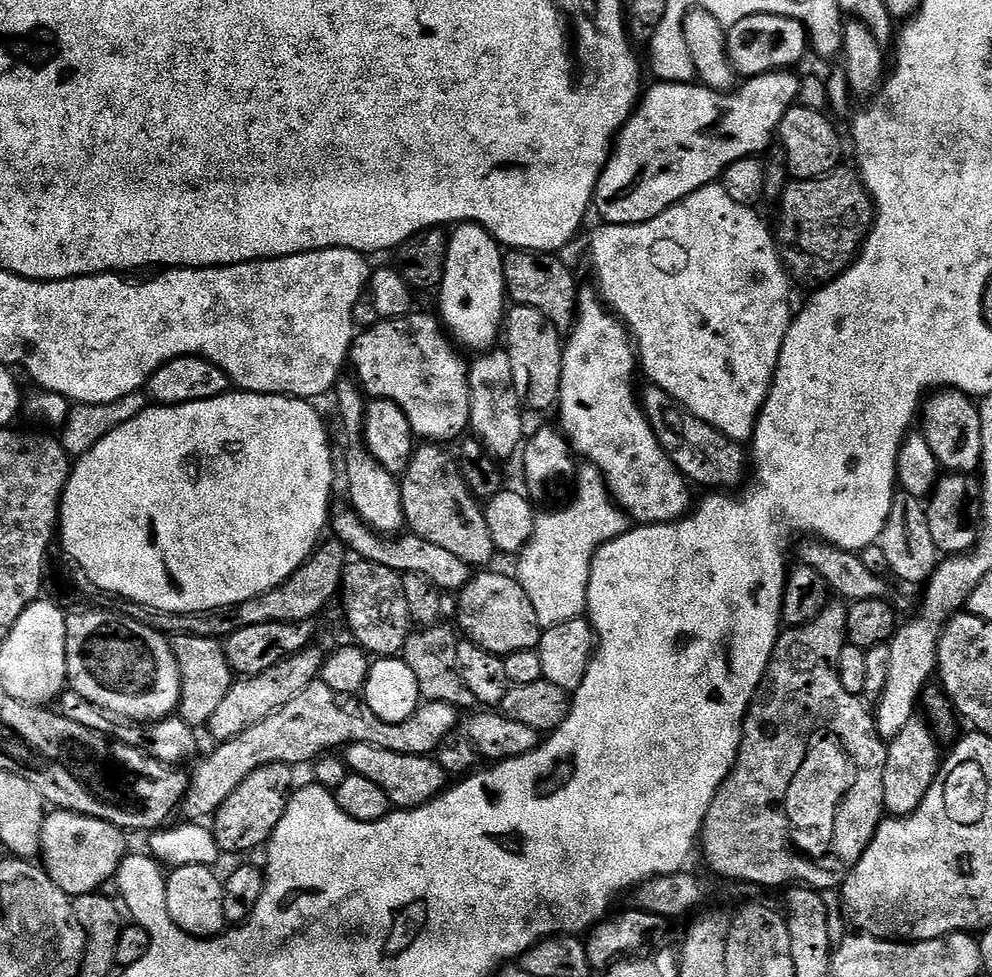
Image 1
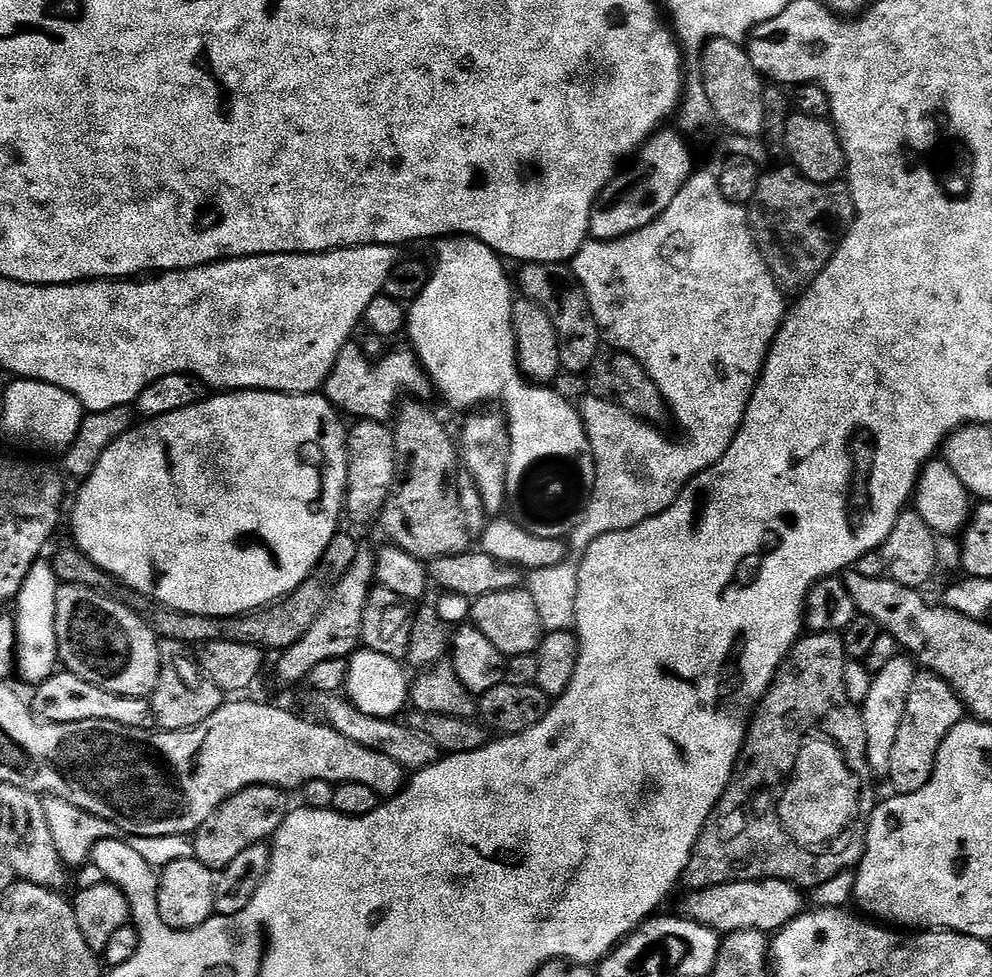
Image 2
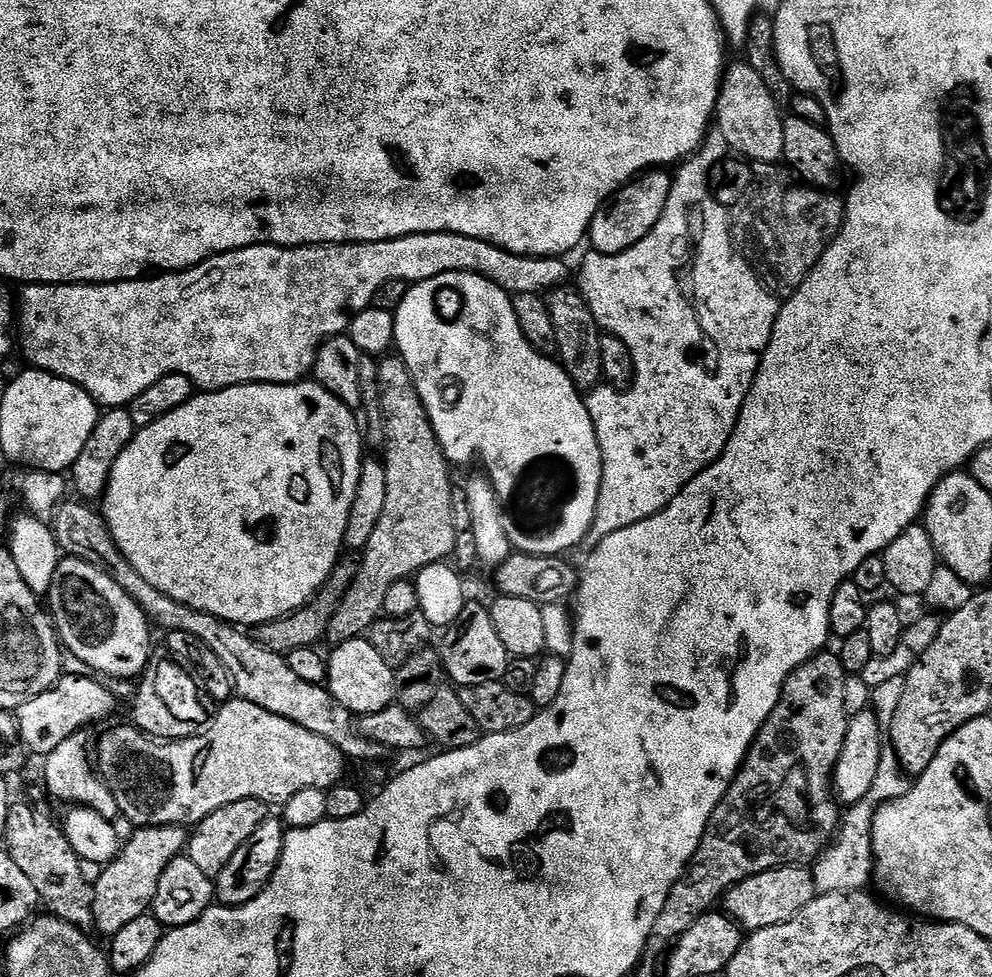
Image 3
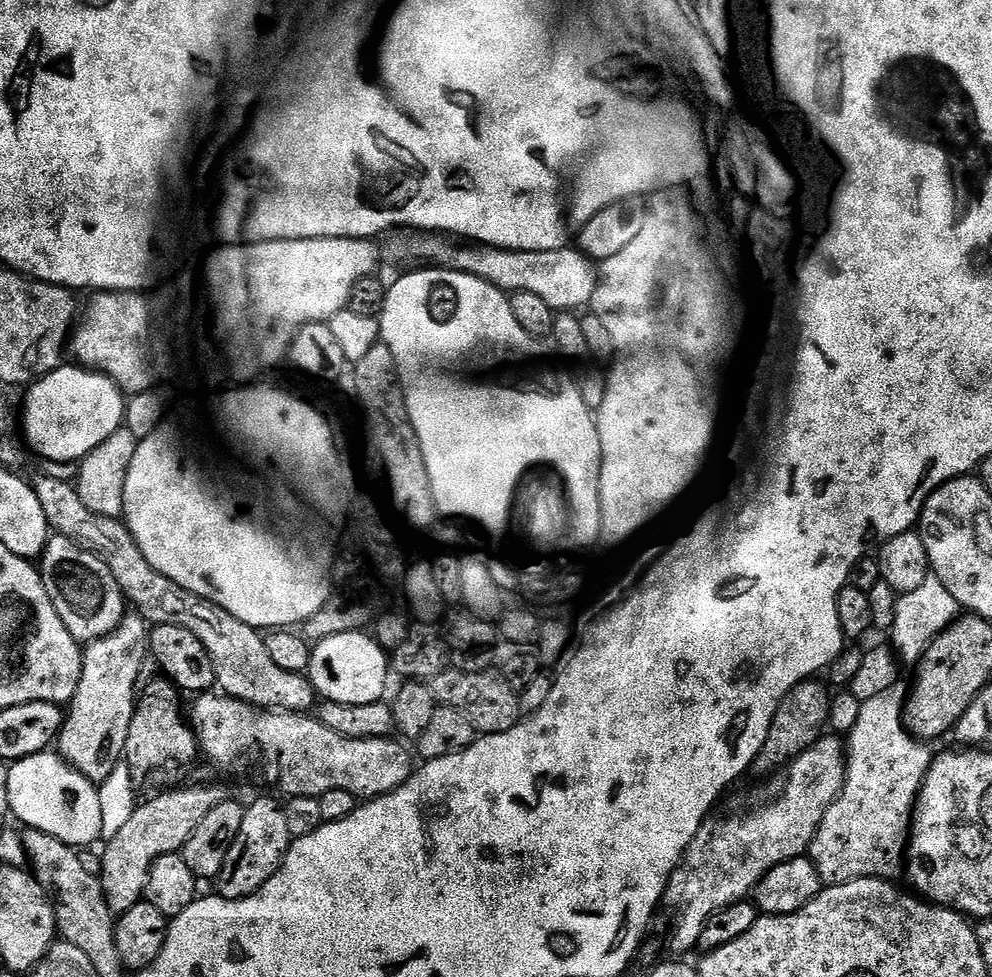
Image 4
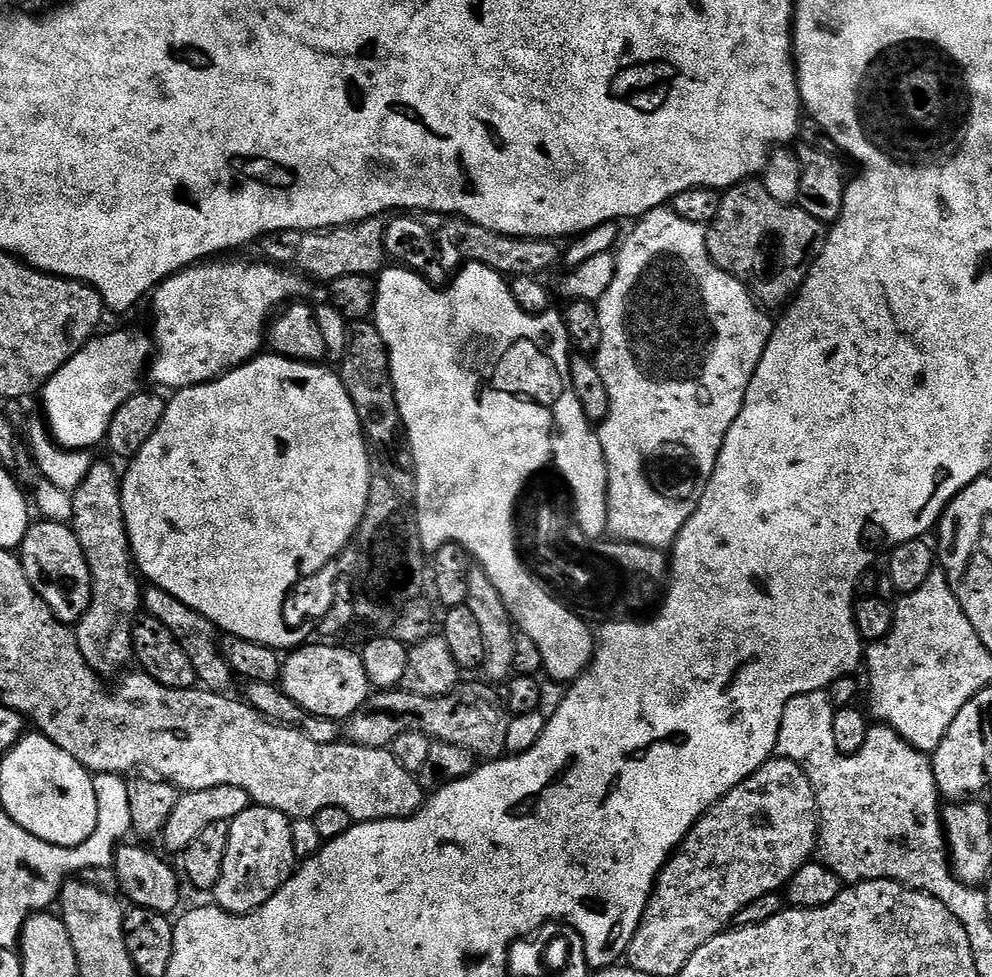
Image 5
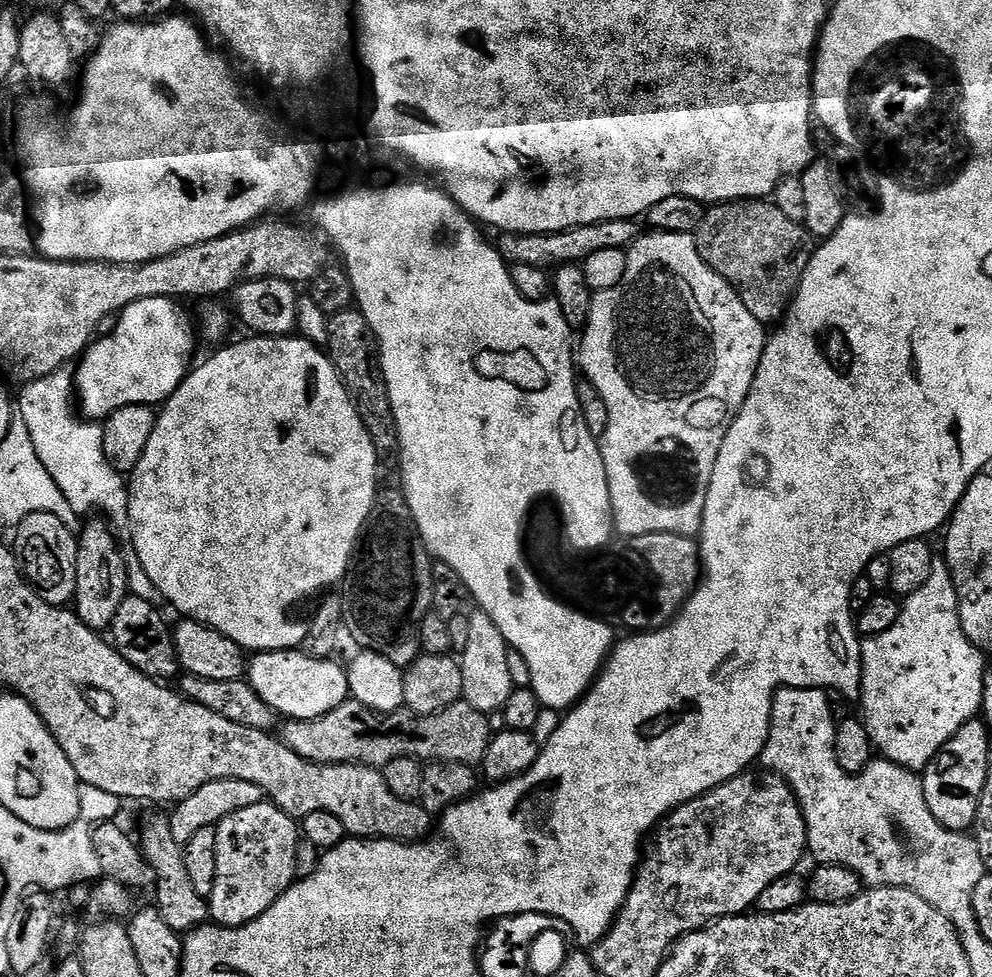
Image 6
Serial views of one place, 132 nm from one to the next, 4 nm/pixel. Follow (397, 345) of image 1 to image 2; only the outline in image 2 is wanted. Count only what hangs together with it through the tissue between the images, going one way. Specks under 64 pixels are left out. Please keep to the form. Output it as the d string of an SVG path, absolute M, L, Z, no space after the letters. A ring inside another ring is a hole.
M349 342L338 354L338 362L334 362L334 370L330 370L322 392L345 417L388 422L398 408L396 396L424 402L429 399L428 395L433 395L434 389L428 373L411 347L405 346L397 352L389 351L373 362L356 343Z

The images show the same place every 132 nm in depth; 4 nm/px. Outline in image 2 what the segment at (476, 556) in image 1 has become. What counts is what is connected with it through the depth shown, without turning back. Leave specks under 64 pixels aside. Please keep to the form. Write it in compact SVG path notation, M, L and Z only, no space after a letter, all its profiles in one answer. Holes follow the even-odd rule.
M408 398L399 405L394 416L394 434L396 446L396 481L390 490L390 498L386 498L386 506L380 512L378 527L387 543L393 548L406 550L406 554L414 554L420 560L431 562L439 556L449 556L469 551L470 533L466 526L466 518L462 518L460 491L456 488L458 475L458 444L448 433L448 428L428 409L427 403L415 398Z

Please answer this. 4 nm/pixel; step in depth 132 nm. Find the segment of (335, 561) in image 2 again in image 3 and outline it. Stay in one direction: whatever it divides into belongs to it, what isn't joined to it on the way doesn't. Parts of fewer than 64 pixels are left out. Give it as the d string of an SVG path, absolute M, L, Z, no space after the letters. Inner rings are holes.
M341 558L337 560L331 574L326 578L326 582L316 591L315 596L307 604L304 604L298 610L294 610L288 616L271 620L265 624L255 625L250 632L252 639L266 650L281 654L319 645L319 640L323 641L327 637L330 618L334 618L342 598L346 598L346 594L351 590L359 569L359 559L347 560L347 558Z

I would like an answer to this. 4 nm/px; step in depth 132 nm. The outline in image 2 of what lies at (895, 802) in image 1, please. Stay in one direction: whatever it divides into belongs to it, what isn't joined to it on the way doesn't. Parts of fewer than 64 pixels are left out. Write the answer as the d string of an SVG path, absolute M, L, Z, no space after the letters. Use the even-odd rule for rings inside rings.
M927 670L921 671L910 686L910 698L906 698L906 712L902 714L902 726L898 726L898 738L890 753L890 770L886 777L892 783L893 793L905 796L914 794L930 782L936 769L938 750L946 742L946 734L965 719L966 709L956 691L945 680Z

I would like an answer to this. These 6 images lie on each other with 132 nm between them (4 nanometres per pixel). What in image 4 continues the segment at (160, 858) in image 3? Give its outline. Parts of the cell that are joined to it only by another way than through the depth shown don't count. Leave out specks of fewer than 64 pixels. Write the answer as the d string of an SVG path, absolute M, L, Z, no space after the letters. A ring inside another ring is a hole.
M188 788L164 792L146 804L137 803L134 814L130 814L130 822L126 822L126 826L107 841L104 857L100 860L98 879L112 913L130 910L144 900L154 862L163 856L177 855L190 834L194 834L198 822L202 822L202 818L206 818L206 814L210 814L210 810L214 810L221 801L221 794L212 788Z

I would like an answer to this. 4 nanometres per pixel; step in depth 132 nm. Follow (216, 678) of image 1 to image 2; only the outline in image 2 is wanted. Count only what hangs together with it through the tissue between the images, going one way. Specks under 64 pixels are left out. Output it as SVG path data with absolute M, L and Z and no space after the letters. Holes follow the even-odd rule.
M172 651L176 652L163 653L158 686L152 691L150 699L155 723L165 732L181 732L206 722L206 718L225 703L226 696L209 676L204 675L199 663L184 653L187 651Z

